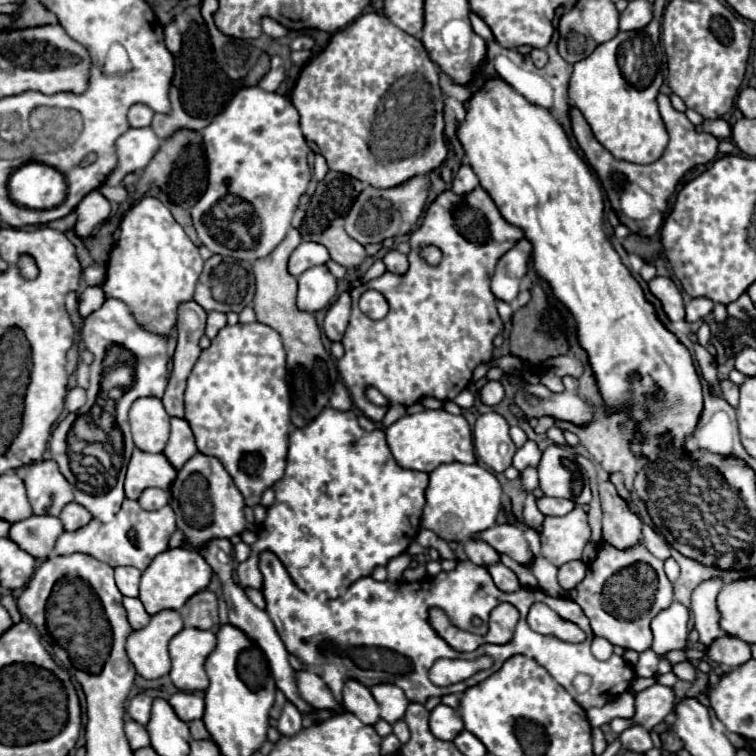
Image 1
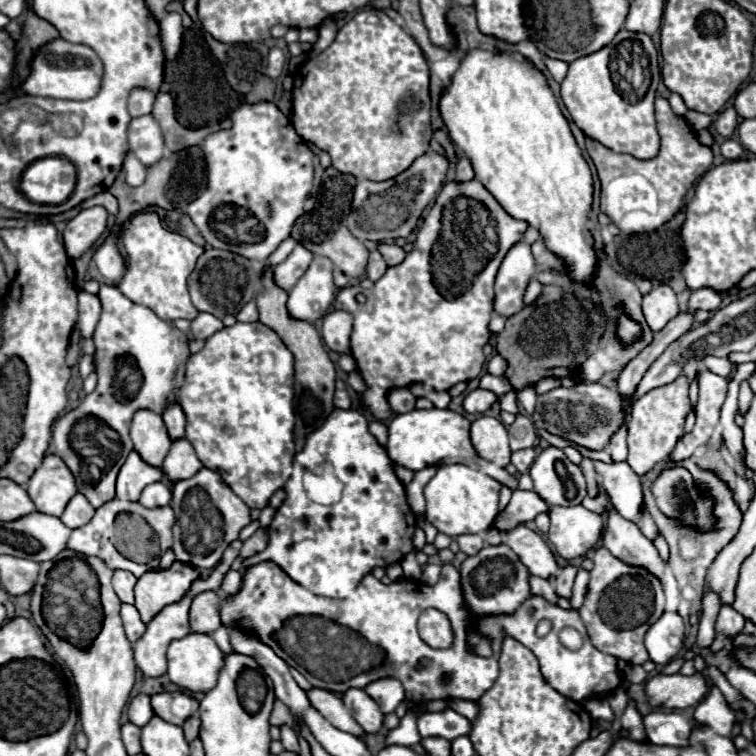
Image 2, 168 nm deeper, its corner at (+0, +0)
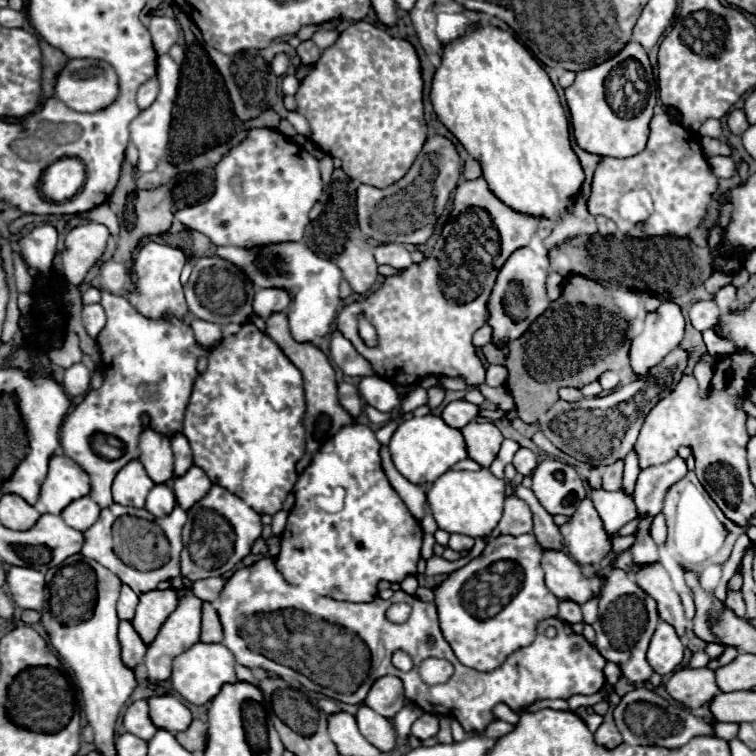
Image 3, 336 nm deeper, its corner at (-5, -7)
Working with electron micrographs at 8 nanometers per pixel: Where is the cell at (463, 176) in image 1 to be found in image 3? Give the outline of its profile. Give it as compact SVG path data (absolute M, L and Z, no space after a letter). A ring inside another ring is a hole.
M468 158L466 160L466 166L464 166L464 178L466 180L476 180L482 176L482 170L480 170L480 164L474 160L474 158Z

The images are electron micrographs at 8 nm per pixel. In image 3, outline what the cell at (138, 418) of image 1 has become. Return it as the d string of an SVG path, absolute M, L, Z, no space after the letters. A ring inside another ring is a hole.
M146 426L140 434L140 462L156 484L168 482L174 476L174 454L170 448L170 438Z

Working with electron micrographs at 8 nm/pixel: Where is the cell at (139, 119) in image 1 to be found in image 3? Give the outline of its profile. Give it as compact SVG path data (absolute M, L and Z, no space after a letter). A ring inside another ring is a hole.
M150 78L146 84L140 86L138 90L138 96L136 96L136 102L138 102L138 108L144 110L144 108L150 108L152 102L156 100L158 96L158 80L156 78Z

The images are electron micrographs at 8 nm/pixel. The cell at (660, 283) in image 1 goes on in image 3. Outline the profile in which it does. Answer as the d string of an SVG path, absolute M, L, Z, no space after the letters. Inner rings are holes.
M664 300L658 310L648 312L640 338L632 342L632 370L648 372L684 338L684 316L676 302Z

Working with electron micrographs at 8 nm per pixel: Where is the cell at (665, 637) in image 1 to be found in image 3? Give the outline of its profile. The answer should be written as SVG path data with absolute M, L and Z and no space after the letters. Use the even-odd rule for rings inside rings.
M660 622L650 648L648 648L648 664L662 676L672 674L684 658L684 644L680 636L676 636L676 630L668 622Z

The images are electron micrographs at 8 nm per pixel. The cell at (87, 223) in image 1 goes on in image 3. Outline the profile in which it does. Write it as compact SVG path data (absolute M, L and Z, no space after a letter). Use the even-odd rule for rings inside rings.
M86 222L66 234L66 248L60 254L66 280L72 280L74 286L82 284L86 272L104 254L108 236L108 228L98 222Z

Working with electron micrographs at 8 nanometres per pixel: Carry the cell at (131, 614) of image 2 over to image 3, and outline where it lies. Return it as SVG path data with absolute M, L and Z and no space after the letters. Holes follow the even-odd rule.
M128 620L120 622L118 640L122 644L122 660L128 668L136 668L146 654L146 644L142 642L140 634L134 630L134 626Z

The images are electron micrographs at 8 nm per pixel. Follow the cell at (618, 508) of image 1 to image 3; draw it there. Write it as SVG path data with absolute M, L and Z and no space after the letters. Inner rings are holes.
M660 562L648 564L648 568L636 568L636 564L634 564L630 570L630 576L646 594L650 594L658 602L660 620L666 620L668 624L672 624L676 628L678 636L682 636L688 624L684 618L684 608L682 608L680 596L672 586L672 580L670 580L670 574L666 572L666 568Z

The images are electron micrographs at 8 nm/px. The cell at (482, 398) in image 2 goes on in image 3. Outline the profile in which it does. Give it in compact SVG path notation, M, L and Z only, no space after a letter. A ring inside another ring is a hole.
M458 400L458 402L450 402L444 412L442 412L442 420L454 428L464 428L470 420L474 420L478 416L480 408L472 402L466 400Z

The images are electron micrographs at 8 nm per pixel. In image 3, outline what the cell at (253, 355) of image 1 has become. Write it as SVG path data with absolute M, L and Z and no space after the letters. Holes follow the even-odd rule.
M246 322L246 324L242 324L242 328L240 328L238 334L232 334L232 336L224 338L216 348L212 348L208 352L208 368L202 374L198 374L198 378L194 382L190 404L186 408L184 436L188 438L188 442L192 446L194 464L200 466L214 484L220 484L222 488L226 488L234 496L242 498L258 514L270 514L272 516L272 514L280 512L284 498L290 494L290 490L292 490L292 486L296 484L296 478L298 478L298 474L296 474L296 462L304 454L304 426L302 426L304 410L306 410L306 404L304 404L304 390L302 390L302 374L300 374L300 370L288 360L288 356L284 356L284 352L280 352L280 346L266 332L258 330L252 322Z

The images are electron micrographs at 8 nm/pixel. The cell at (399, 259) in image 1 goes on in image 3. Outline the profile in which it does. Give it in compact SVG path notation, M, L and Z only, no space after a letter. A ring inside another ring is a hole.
M382 244L374 250L374 256L378 264L388 264L396 270L404 270L412 264L410 252L406 250L404 244Z

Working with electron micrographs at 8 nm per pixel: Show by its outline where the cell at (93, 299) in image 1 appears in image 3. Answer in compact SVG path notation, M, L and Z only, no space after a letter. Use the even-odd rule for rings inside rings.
M84 304L82 306L82 322L84 322L84 328L86 328L88 336L96 338L106 324L104 308L100 304Z

